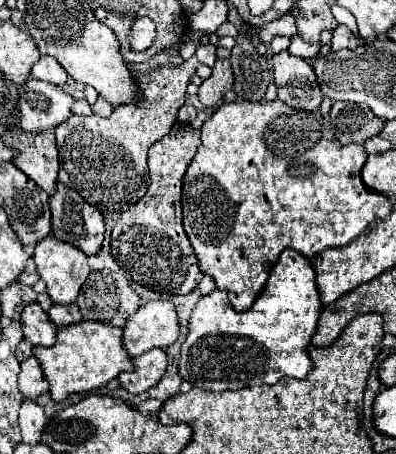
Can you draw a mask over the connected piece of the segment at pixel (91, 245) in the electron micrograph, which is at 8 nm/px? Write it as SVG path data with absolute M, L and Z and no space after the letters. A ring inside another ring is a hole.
M58 183L58 191L50 197L52 235L76 245L80 251L94 255L102 245L104 217L88 205L74 189Z

